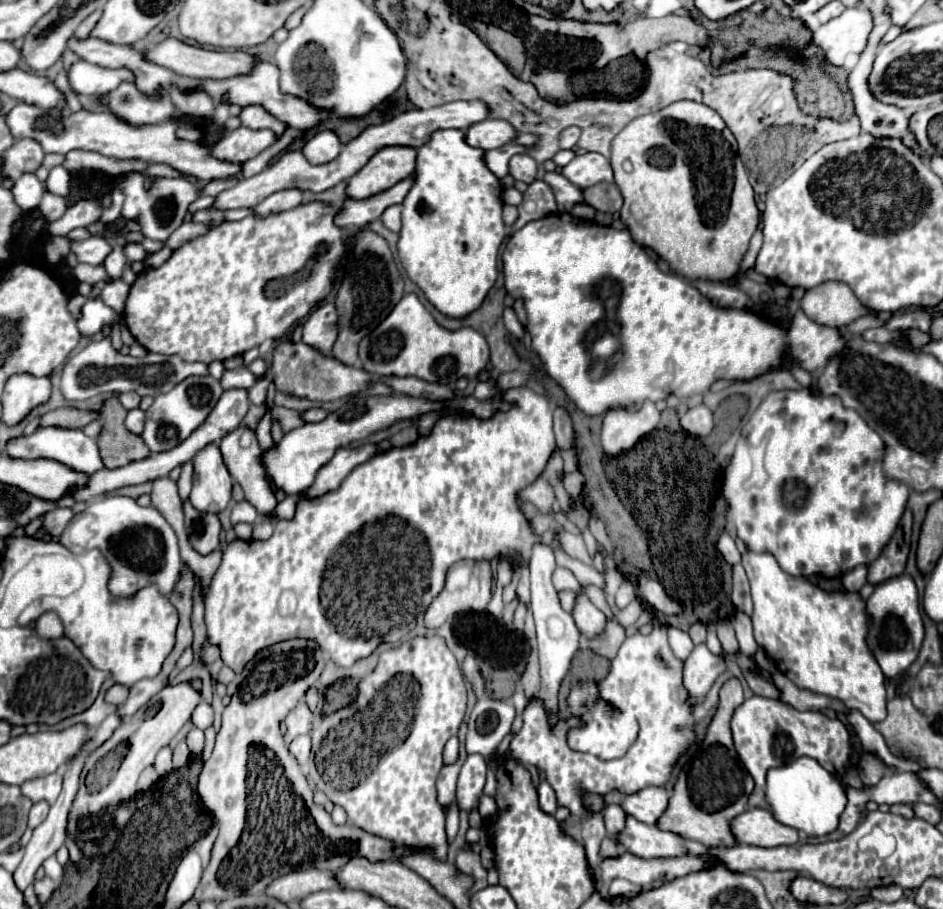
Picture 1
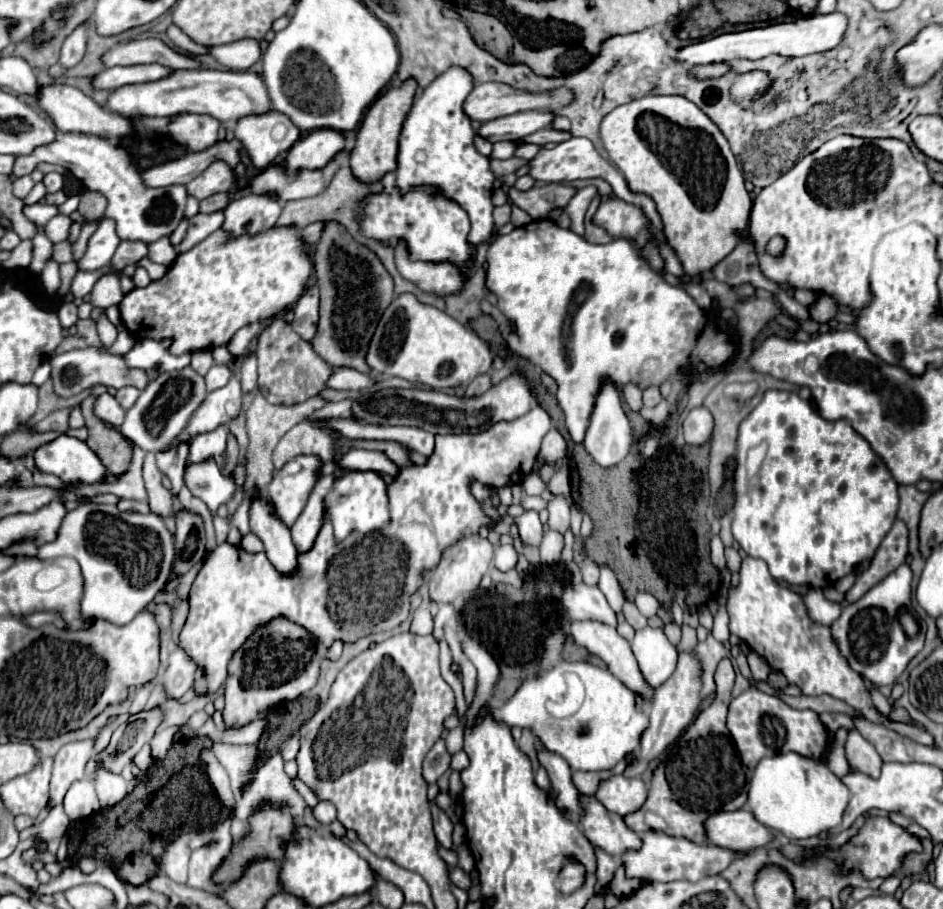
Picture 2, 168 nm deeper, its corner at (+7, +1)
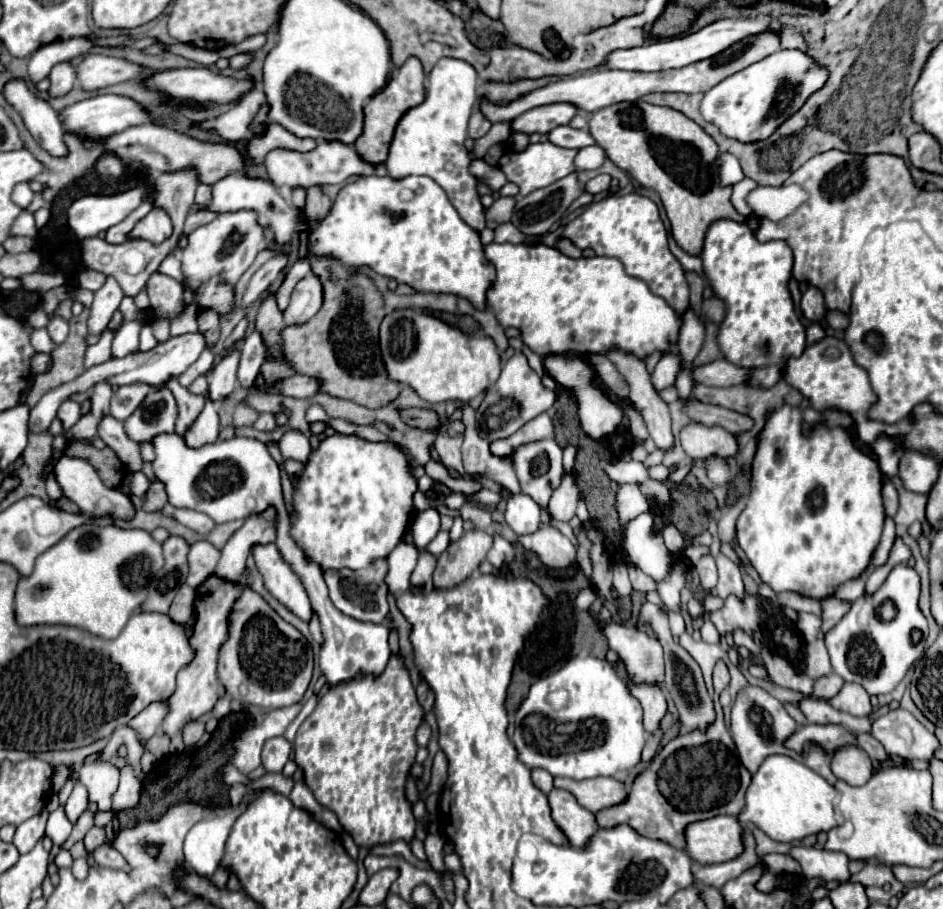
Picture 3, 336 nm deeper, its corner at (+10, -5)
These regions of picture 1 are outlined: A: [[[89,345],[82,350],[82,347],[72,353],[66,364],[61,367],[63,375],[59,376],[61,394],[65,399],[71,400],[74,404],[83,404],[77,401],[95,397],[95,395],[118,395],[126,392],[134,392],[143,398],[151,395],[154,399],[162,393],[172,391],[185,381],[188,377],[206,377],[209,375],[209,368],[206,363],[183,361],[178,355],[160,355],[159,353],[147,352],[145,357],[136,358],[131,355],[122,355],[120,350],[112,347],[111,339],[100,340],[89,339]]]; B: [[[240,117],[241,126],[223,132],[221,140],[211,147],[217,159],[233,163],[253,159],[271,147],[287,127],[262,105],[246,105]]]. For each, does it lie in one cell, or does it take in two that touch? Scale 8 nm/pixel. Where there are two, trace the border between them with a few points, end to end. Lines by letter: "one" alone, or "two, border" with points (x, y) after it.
A: one
B: two, border (241, 124), (253, 128), (268, 128), (277, 138)

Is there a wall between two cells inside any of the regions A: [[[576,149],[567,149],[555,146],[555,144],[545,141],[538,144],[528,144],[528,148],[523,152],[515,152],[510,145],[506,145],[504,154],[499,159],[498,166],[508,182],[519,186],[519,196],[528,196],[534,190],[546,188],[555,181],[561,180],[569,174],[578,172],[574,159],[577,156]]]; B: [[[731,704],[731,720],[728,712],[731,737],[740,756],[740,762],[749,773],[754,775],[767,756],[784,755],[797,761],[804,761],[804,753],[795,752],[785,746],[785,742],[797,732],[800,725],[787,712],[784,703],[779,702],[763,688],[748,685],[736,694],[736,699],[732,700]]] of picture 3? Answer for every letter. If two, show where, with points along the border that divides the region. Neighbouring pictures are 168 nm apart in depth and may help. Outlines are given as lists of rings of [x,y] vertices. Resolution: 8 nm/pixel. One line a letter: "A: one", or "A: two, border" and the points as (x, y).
A: one
B: one

